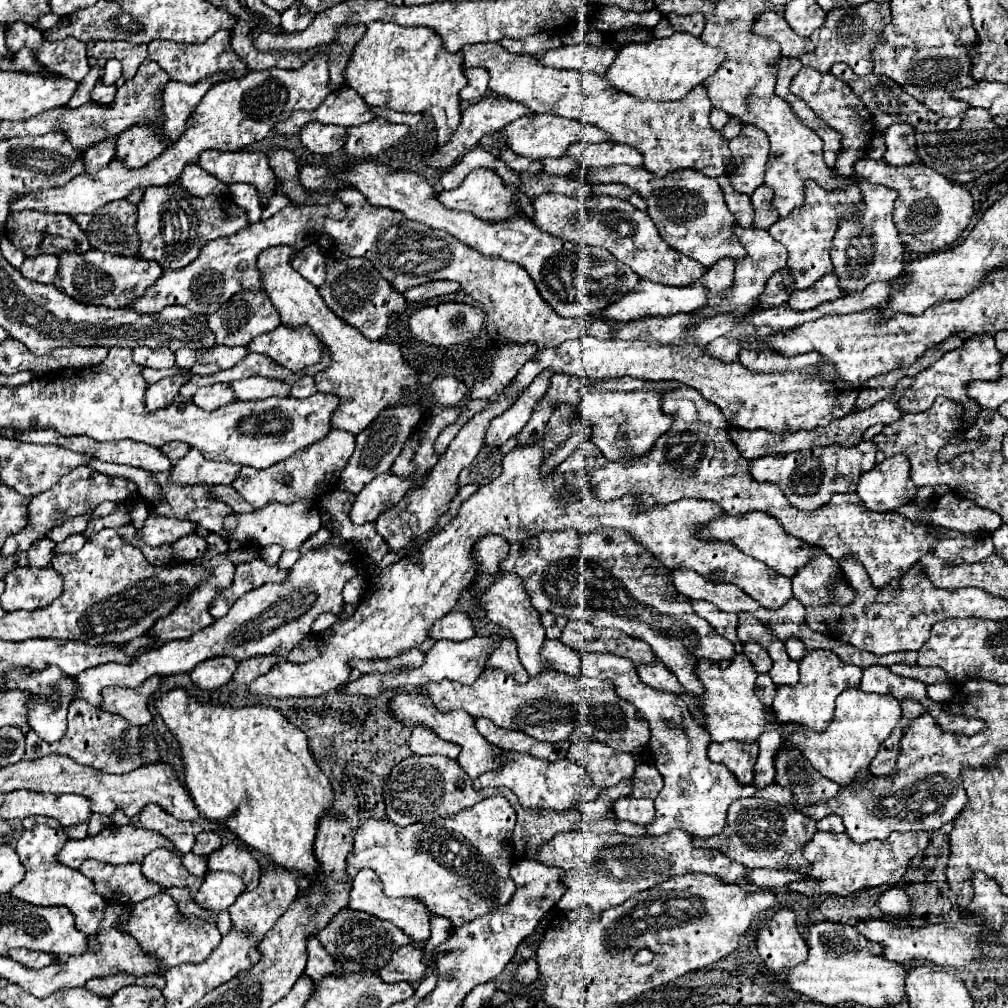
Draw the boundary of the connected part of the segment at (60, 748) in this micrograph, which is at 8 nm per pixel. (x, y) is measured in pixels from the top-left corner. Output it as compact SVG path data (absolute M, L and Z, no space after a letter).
M74 700L68 708L68 730L66 730L66 734L58 742L48 744L48 742L40 740L40 736L36 736L36 732L30 730L26 734L24 760L36 760L36 758L42 758L42 756L48 756L48 754L60 754L60 756L72 758L78 764L92 766L96 770L104 770L104 772L110 772L110 774L124 774L124 772L130 772L130 770L140 766L140 762L136 758L140 736L142 736L140 728L132 726L124 718L102 712L100 708L92 708L84 700Z

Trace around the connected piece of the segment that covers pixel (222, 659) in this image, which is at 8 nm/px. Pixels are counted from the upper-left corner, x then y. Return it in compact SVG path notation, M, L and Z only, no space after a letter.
M216 656L210 660L204 660L202 664L196 666L196 670L190 674L194 686L198 686L200 690L218 690L222 688L232 674L236 672L238 662L226 656Z

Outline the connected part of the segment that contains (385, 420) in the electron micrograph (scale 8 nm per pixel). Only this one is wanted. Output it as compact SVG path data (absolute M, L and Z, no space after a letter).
M396 404L396 408L386 408L386 412L380 412L380 416L360 434L356 434L356 452L350 456L344 472L340 474L340 484L344 490L358 494L366 482L370 482L374 476L388 472L394 458L404 448L404 440L408 440L408 434L420 424L420 408L416 404Z

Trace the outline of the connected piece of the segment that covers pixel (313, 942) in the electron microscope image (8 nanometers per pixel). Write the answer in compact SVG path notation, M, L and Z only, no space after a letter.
M316 936L308 938L308 964L306 964L306 974L318 982L324 974L338 974L336 972L336 962L328 956L328 952L322 948L322 944L318 942Z

